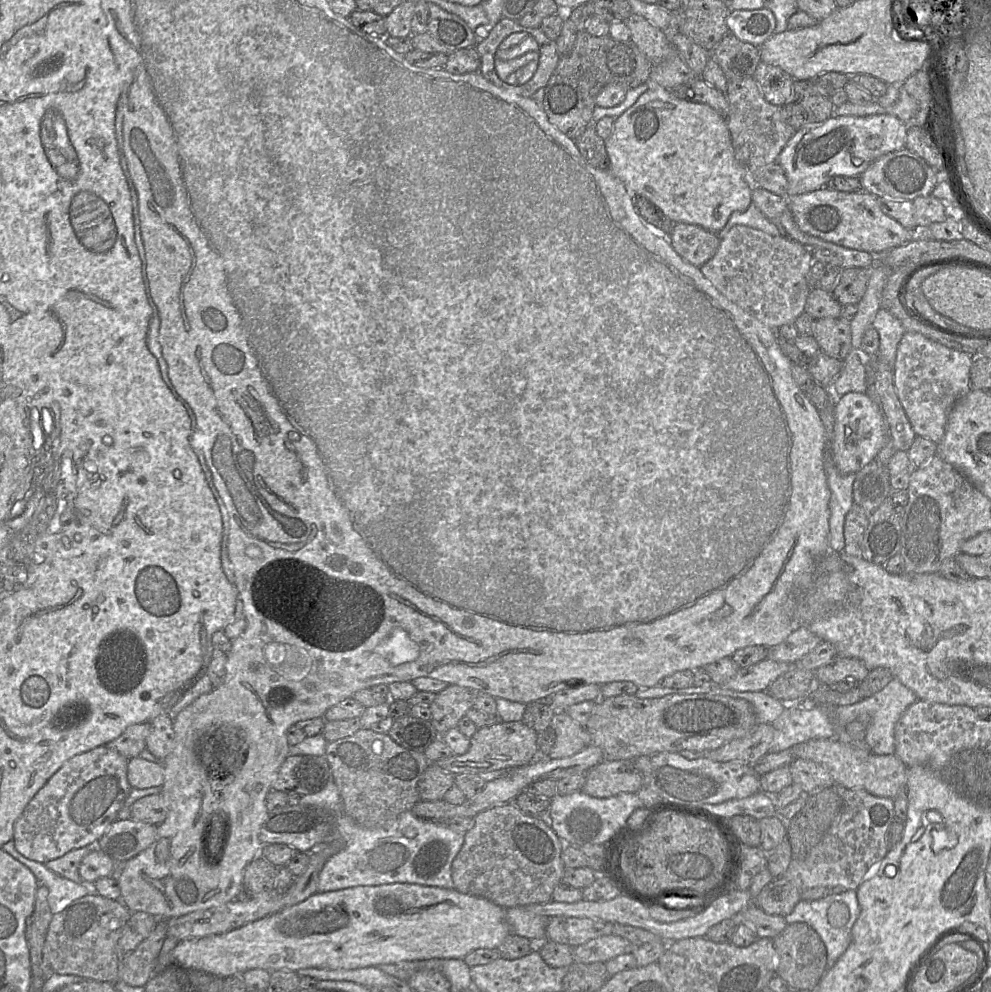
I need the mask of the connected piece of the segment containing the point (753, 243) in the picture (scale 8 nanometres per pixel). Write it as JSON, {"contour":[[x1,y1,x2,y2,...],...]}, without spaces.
{"contour":[[736,225,721,239,718,251,713,258,700,269,718,291,775,331,785,324,794,324,795,320,804,312,808,295,812,289,807,276,813,262,813,257,803,247,780,235,771,236,761,230]]}

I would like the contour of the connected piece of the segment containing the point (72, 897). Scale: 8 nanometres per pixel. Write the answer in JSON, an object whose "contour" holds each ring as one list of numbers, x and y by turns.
{"contour":[[13,841,5,843,2,850,26,866,36,877,39,885,48,888,47,901,53,915,61,913,74,901,89,895,82,884,53,873,45,864,25,858,16,850]]}

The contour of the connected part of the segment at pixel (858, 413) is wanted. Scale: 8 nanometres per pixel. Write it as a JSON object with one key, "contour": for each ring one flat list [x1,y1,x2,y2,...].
{"contour":[[849,392,834,406,833,459,840,473,856,474,875,460,885,443,885,418,879,405,866,393]]}

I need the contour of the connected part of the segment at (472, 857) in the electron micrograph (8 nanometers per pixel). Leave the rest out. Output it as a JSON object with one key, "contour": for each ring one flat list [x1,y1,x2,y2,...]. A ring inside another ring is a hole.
{"contour":[[513,801,494,805,477,814,473,827,464,835,464,843,451,867,454,888,486,898,503,908,549,902,566,870,562,859,565,845,545,816,527,815]]}

